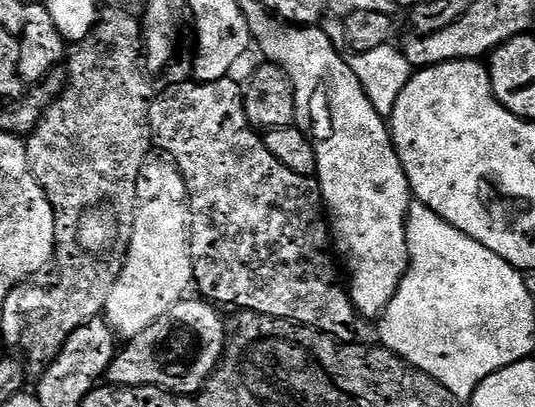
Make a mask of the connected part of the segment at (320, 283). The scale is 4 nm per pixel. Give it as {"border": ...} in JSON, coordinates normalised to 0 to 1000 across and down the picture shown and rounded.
{"border":[[[432,194],[327,206],[321,216],[308,219],[299,236],[295,229],[284,243],[279,290],[275,292],[282,302],[282,342],[288,361],[299,376],[310,378],[325,393],[327,405],[335,410],[335,425],[350,450],[350,479],[357,506],[357,651],[364,676],[361,698],[368,717],[372,708],[370,725],[409,752],[434,747],[432,757],[439,762],[456,757],[458,762],[480,762],[514,769],[521,776],[550,779],[555,786],[568,786],[576,796],[589,796],[609,811],[617,808],[619,816],[639,826],[641,835],[650,843],[692,848],[697,835],[695,808],[692,816],[682,799],[671,796],[679,794],[671,764],[660,752],[650,700],[645,695],[643,681],[637,676],[636,651],[622,627],[615,543],[607,528],[604,482],[596,472],[594,450],[579,432],[548,428],[548,418],[540,418],[540,408],[525,408],[525,398],[518,398],[518,388],[510,388],[510,378],[503,378],[503,369],[492,354],[492,334],[482,322],[471,319],[471,310],[462,295],[449,199]]]}

